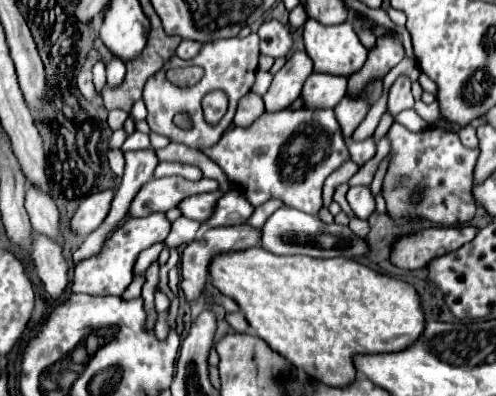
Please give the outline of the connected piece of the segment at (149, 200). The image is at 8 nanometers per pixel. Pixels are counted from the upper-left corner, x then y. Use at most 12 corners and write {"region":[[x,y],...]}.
{"region":[[182,177],[152,179],[128,207],[128,217],[168,211],[200,193]]}

